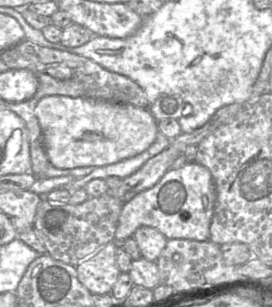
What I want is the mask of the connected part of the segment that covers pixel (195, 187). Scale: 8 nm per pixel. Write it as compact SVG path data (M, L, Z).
M187 162L179 169L169 169L153 187L135 195L124 203L115 232L115 242L132 237L141 226L159 230L167 239L191 239L207 241L214 215L216 190L208 168Z

